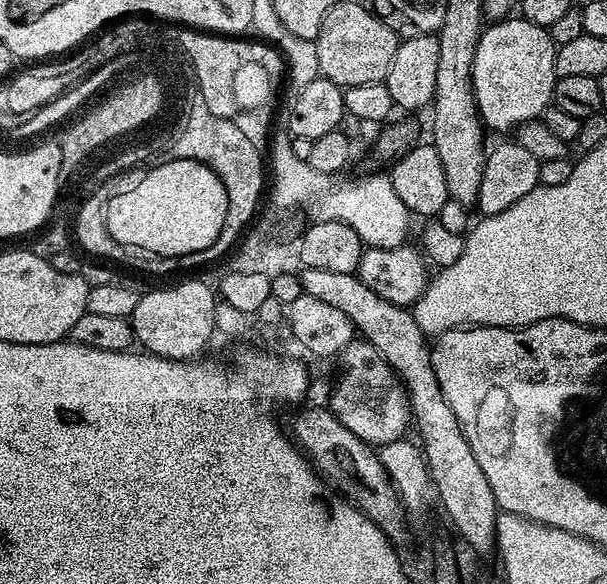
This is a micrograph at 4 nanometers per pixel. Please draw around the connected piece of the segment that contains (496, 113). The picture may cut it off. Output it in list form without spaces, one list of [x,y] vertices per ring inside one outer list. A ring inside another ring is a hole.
[[[522,16],[492,21],[484,29],[473,56],[471,83],[479,116],[488,131],[514,131],[517,124],[536,121],[552,105],[556,49],[554,40],[544,27]]]

